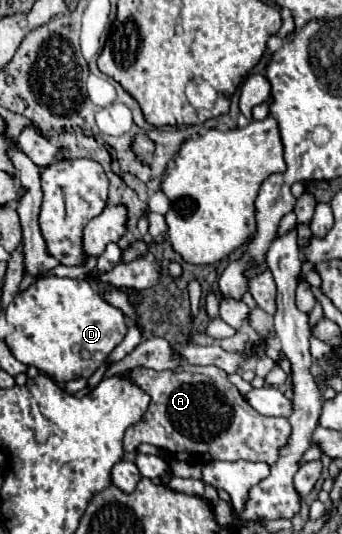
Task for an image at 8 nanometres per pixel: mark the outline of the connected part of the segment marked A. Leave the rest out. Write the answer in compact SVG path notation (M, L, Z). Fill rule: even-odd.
M183 366L175 370L155 372L149 368L135 368L125 374L135 386L151 396L151 404L141 422L129 426L123 438L123 448L135 452L139 444L157 446L175 460L207 464L213 460L225 462L265 462L269 466L279 458L279 446L287 442L291 424L287 418L273 418L257 414L239 390L227 380L227 374L215 366L205 368Z

